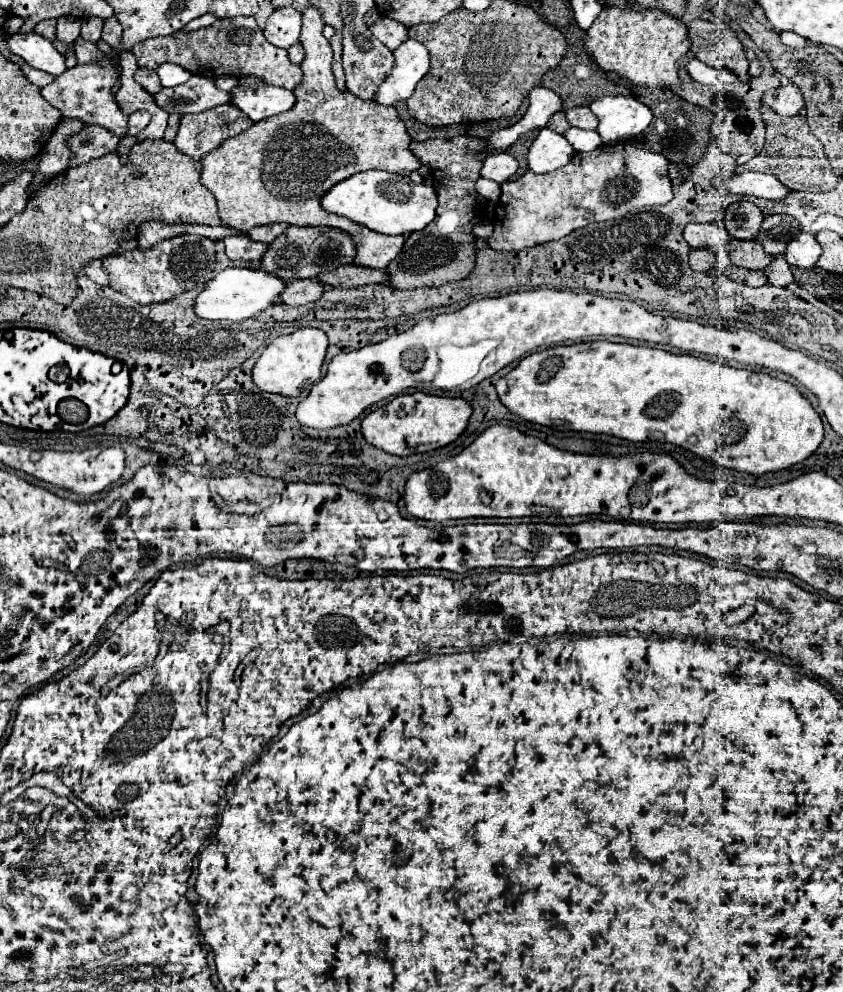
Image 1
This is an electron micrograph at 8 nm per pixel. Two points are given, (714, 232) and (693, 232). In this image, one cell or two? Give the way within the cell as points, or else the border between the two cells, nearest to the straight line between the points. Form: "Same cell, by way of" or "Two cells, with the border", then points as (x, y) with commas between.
Same cell, by way of (704, 229)

